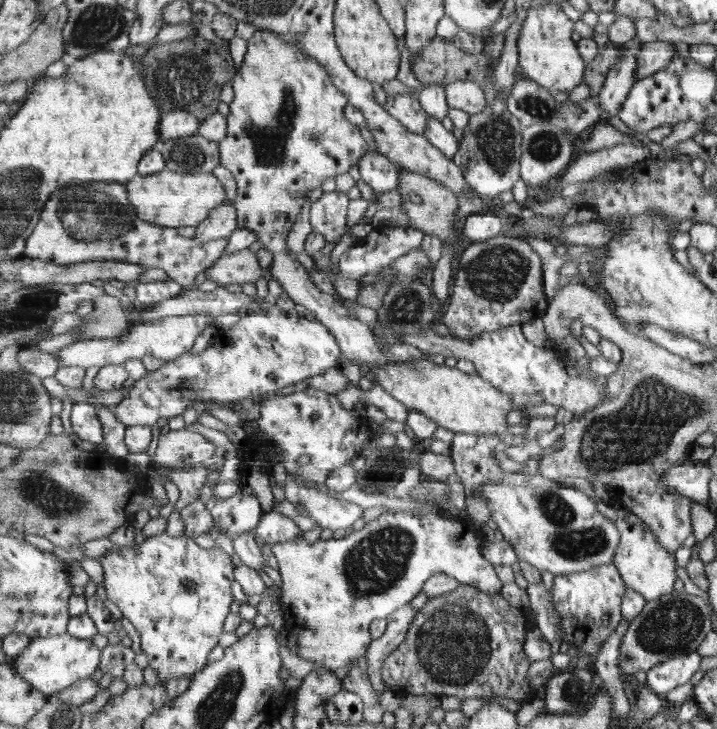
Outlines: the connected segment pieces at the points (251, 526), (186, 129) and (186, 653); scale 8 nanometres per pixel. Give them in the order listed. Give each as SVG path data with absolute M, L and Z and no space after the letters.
M243 488L229 499L211 498L207 506L214 517L216 528L231 542L240 535L255 533L265 514L259 498Z
M165 112L161 116L161 126L159 126L160 141L162 144L166 140L181 139L199 135L201 120L197 115L187 112Z
M169 534L151 536L142 544L113 548L98 559L103 568L106 596L120 610L123 617L135 627L140 635L143 652L149 666L153 668L161 681L167 682L175 677L194 675L207 666L209 652L220 644L224 635L224 623L231 612L233 580L237 580L236 568L231 558L221 548L201 548L193 538L187 536L175 538Z

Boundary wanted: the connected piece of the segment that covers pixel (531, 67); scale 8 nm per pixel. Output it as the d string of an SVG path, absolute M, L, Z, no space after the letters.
M555 5L534 6L529 12L519 40L520 69L539 87L549 92L573 92L584 82L588 64L581 57L578 42L571 40L576 22Z

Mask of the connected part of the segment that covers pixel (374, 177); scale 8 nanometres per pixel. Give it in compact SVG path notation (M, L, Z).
M377 151L360 159L359 172L362 180L375 192L391 192L399 189L400 166Z

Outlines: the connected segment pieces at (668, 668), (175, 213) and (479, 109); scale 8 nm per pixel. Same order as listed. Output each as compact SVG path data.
M699 651L691 652L681 658L667 660L646 673L646 684L659 696L675 690L677 686L691 682L693 674L701 668L701 654Z
M163 169L155 174L138 174L126 183L131 205L135 205L137 216L153 225L172 229L180 226L195 226L209 218L213 208L219 208L227 202L225 186L212 173L184 173Z
M458 81L445 86L450 108L459 108L476 115L487 111L489 104L483 87L471 81Z

